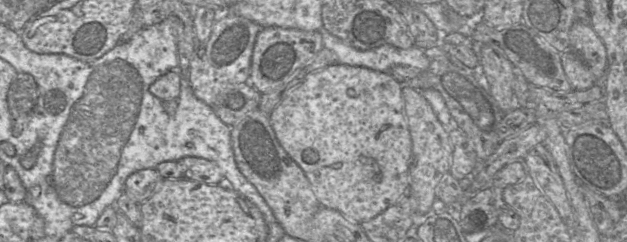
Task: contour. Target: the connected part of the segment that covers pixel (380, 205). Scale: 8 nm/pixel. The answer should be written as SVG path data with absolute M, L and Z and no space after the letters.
M335 64L305 77L270 113L270 123L277 140L286 153L303 170L322 207L337 210L348 219L362 223L382 213L408 193L412 142L405 114L402 88L402 85L389 72L379 72L365 67Z

